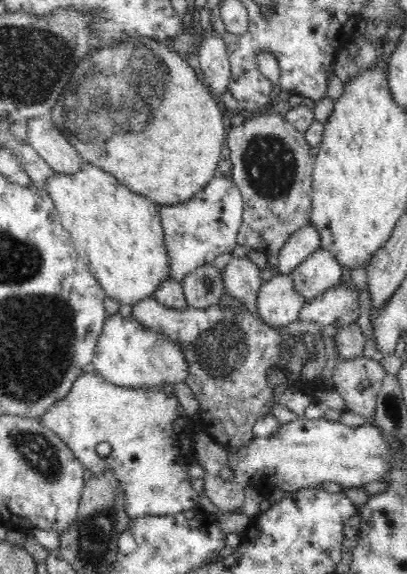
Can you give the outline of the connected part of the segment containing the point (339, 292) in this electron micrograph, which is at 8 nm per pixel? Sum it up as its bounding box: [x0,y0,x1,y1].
[298,285,359,327]

